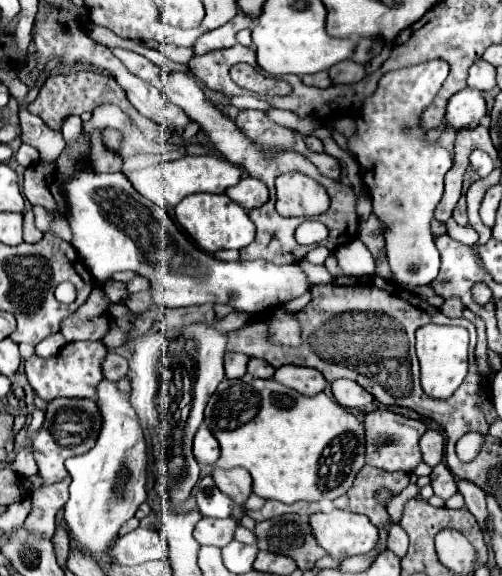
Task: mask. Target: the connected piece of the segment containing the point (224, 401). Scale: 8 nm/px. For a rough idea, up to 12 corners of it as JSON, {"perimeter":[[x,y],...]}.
{"perimeter":[[224,379],[216,467],[288,505],[348,493],[364,425],[326,393]]}

